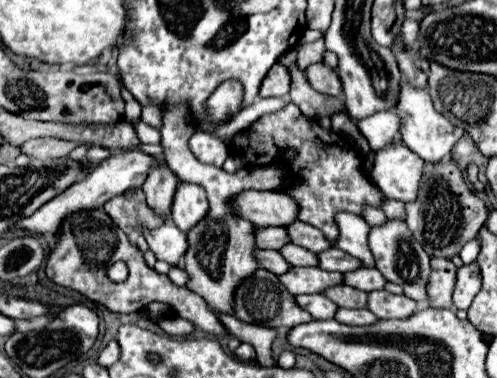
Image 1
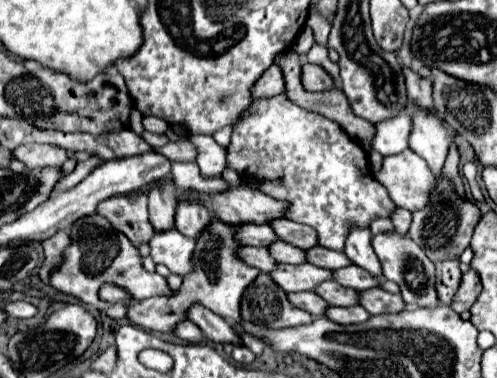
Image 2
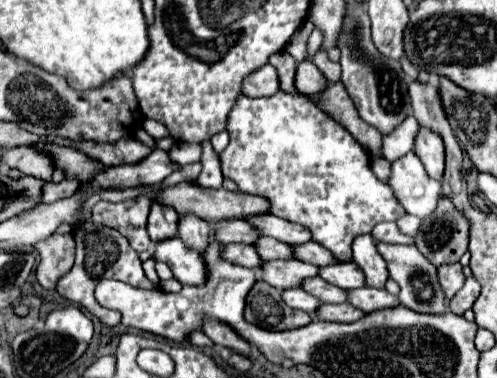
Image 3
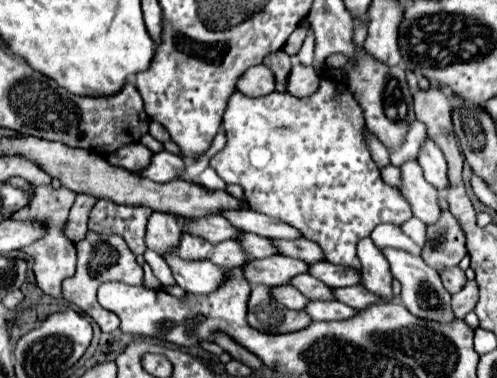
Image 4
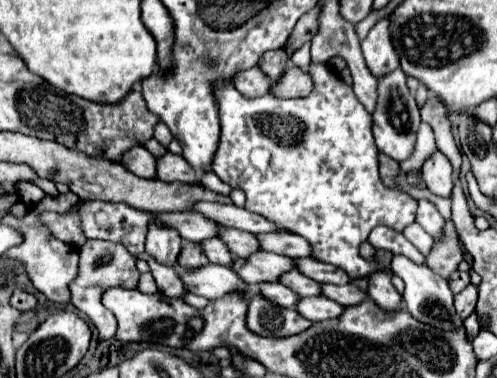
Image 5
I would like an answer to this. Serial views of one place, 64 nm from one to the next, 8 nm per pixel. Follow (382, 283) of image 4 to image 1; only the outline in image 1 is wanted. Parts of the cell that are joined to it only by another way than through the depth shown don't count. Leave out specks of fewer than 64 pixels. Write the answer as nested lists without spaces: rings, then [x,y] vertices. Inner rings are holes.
[[[338,212],[334,220],[340,230],[336,246],[352,256],[360,256],[360,260],[364,260],[364,266],[374,266],[372,252],[368,252],[368,242],[366,242],[370,228],[366,220],[352,212]]]

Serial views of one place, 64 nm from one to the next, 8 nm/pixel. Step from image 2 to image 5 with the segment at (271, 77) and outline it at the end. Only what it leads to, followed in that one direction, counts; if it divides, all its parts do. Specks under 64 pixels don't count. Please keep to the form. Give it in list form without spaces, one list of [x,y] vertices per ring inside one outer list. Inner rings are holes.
[[[254,66],[250,70],[244,70],[244,72],[238,72],[234,76],[234,86],[236,86],[236,90],[240,90],[248,98],[264,96],[272,88],[270,78],[258,66]]]

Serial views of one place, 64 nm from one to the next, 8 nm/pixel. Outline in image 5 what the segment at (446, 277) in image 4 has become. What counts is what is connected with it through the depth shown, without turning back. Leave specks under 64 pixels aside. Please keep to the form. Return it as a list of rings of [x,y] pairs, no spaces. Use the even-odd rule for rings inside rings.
[[[456,270],[450,278],[448,278],[448,286],[450,286],[450,290],[454,292],[454,294],[458,294],[460,290],[464,290],[464,286],[468,286],[470,284],[470,276],[466,274],[466,272],[460,272],[460,270]]]

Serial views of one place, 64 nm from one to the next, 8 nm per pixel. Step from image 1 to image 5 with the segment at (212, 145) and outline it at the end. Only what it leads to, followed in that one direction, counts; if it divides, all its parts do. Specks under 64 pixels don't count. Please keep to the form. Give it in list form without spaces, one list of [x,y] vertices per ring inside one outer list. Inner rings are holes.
[[[204,172],[202,176],[200,176],[200,184],[204,186],[204,188],[208,188],[208,190],[212,190],[212,192],[218,192],[218,194],[230,194],[230,186],[228,184],[224,184],[214,172]]]

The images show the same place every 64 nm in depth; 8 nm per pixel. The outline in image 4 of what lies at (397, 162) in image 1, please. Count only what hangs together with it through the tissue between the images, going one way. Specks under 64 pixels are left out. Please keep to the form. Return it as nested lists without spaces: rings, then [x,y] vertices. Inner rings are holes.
[[[408,160],[400,166],[400,194],[410,202],[412,214],[424,224],[434,224],[440,216],[438,198],[440,192],[432,188],[422,176],[422,168],[416,160]]]

